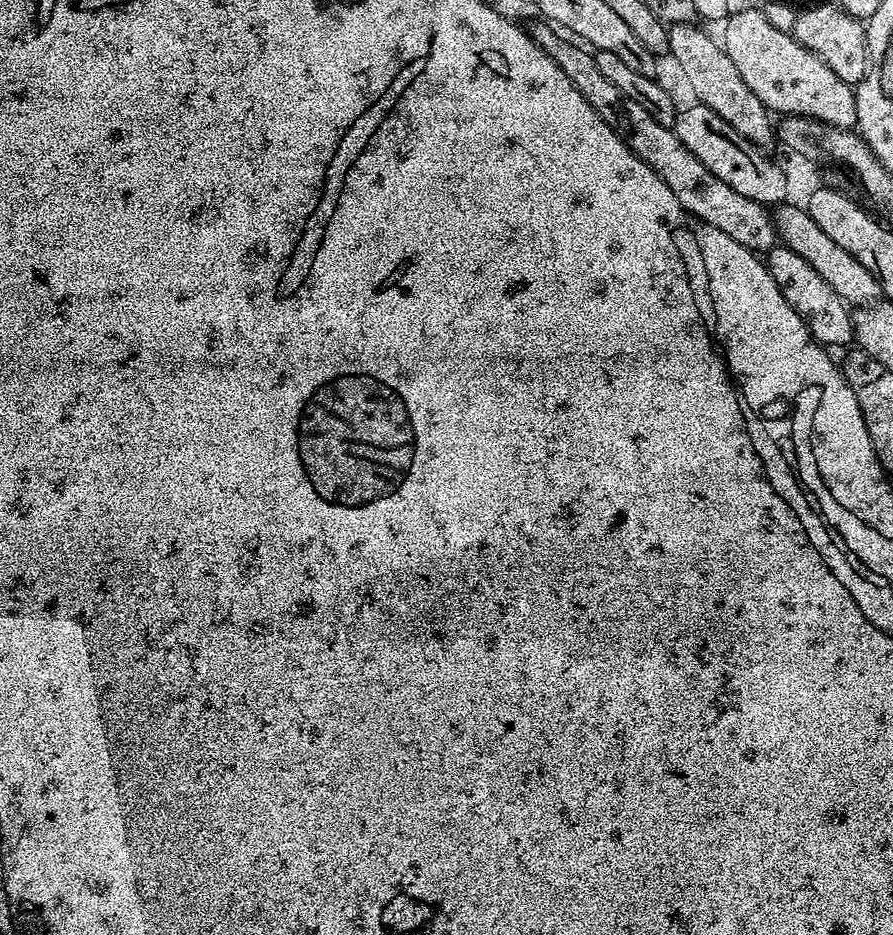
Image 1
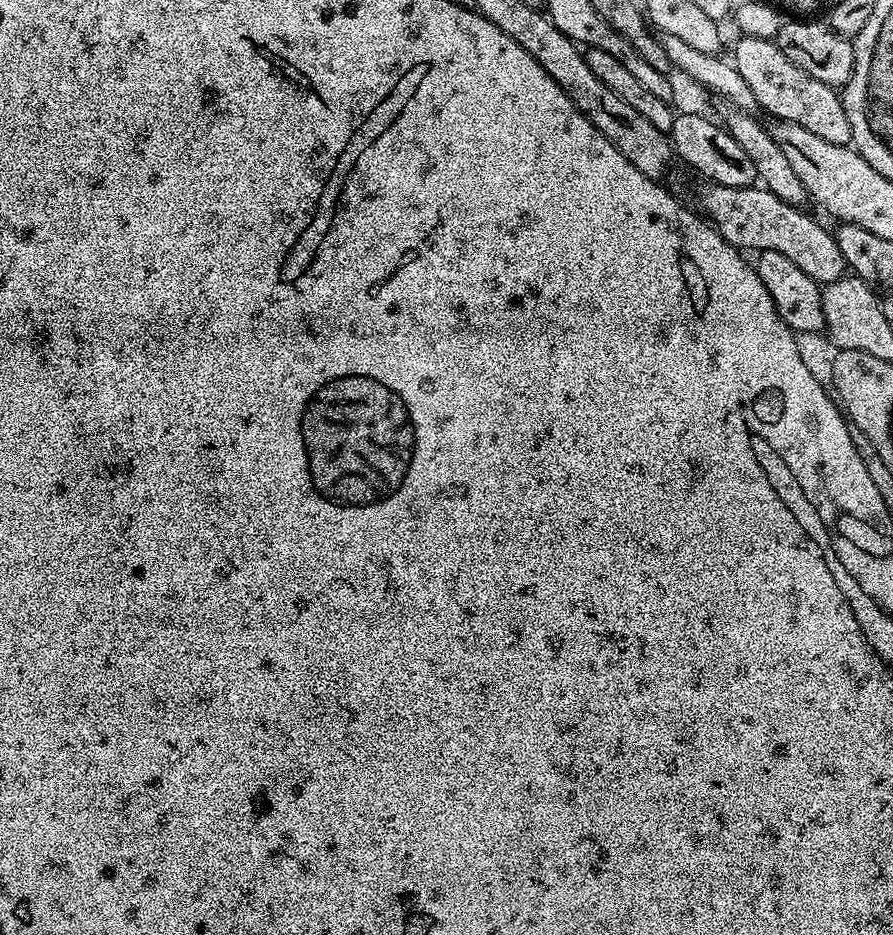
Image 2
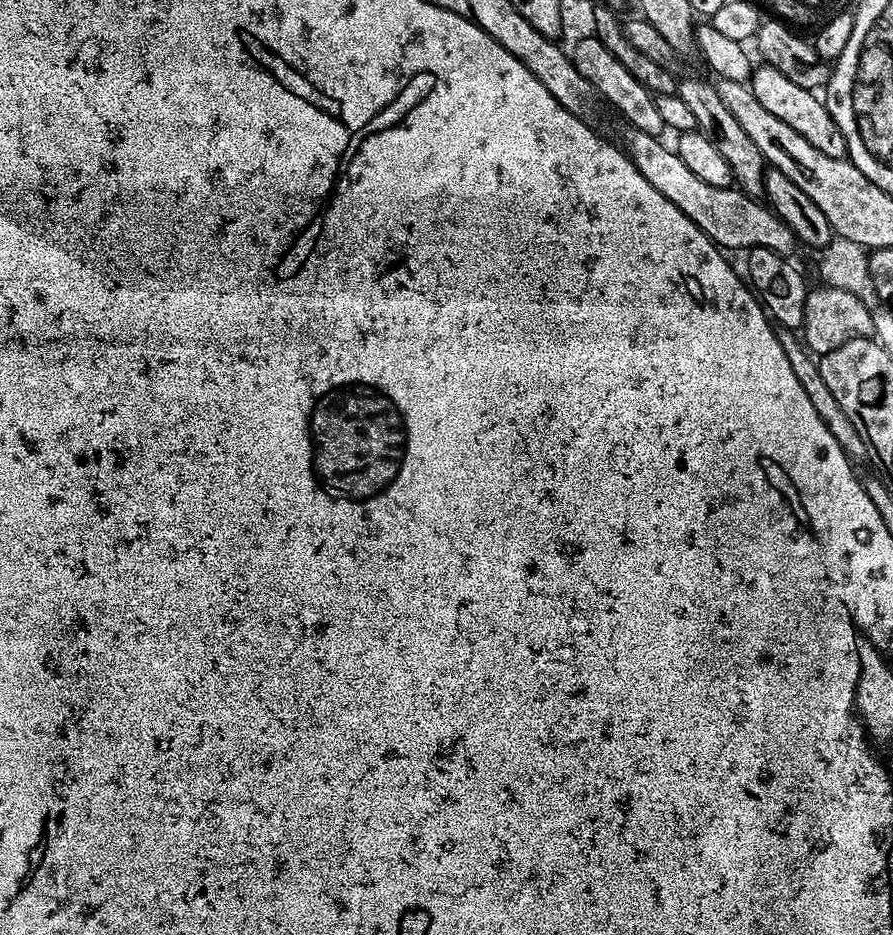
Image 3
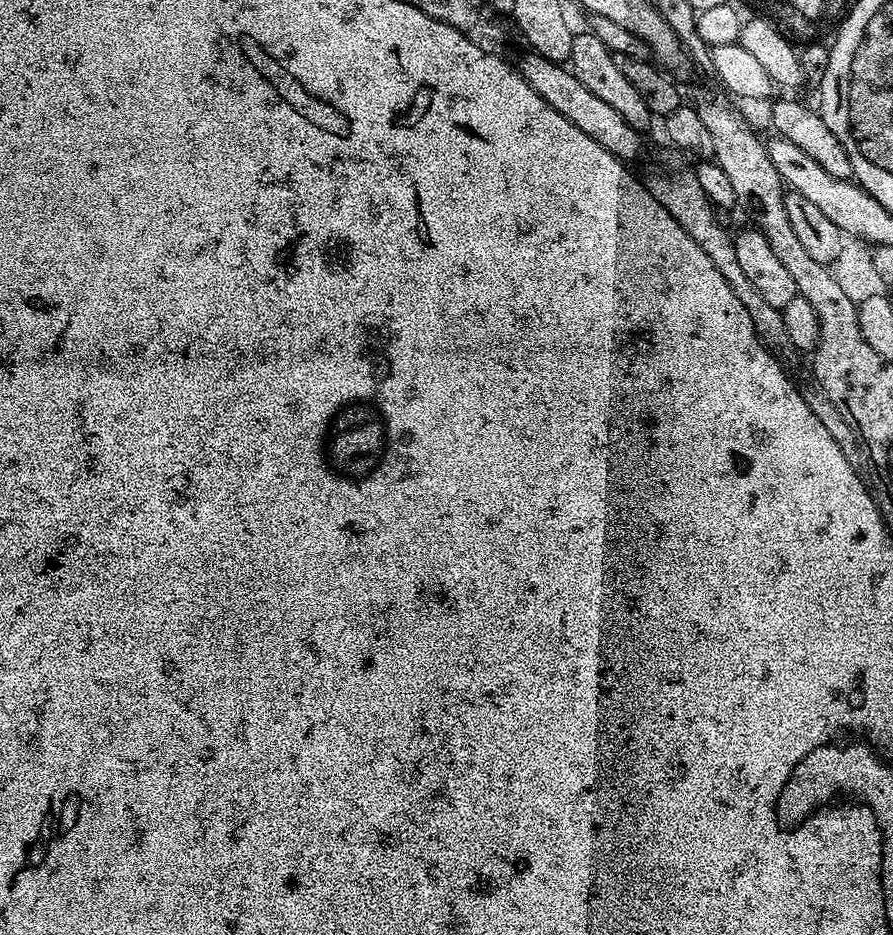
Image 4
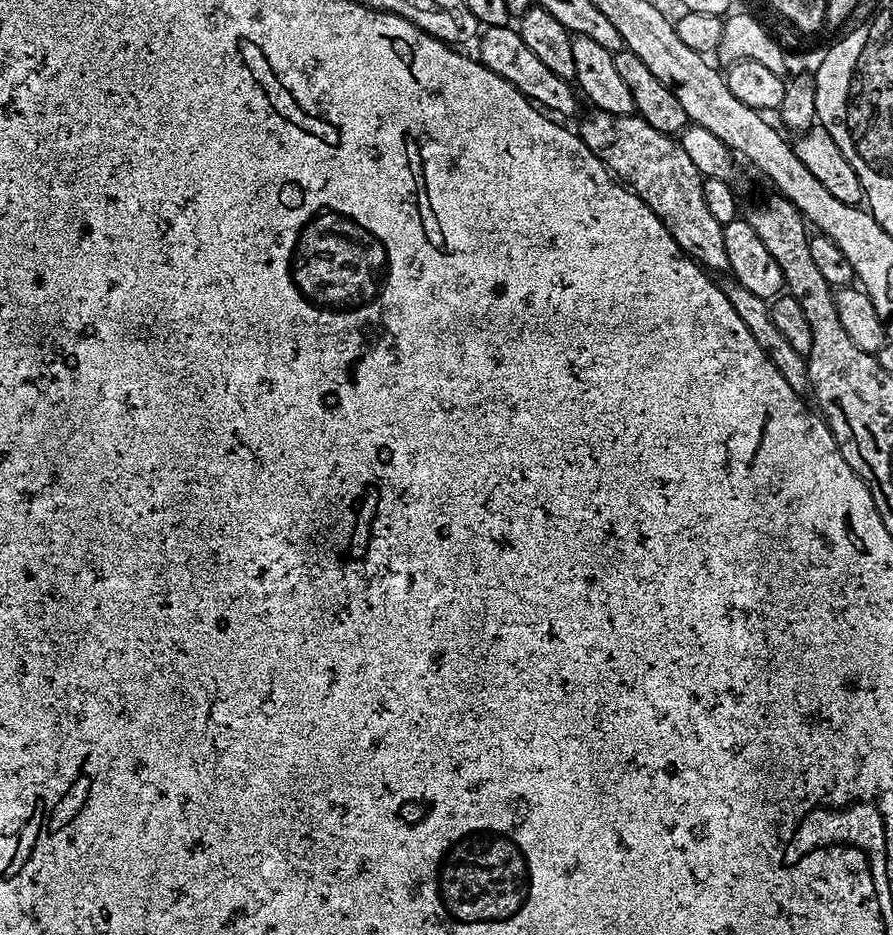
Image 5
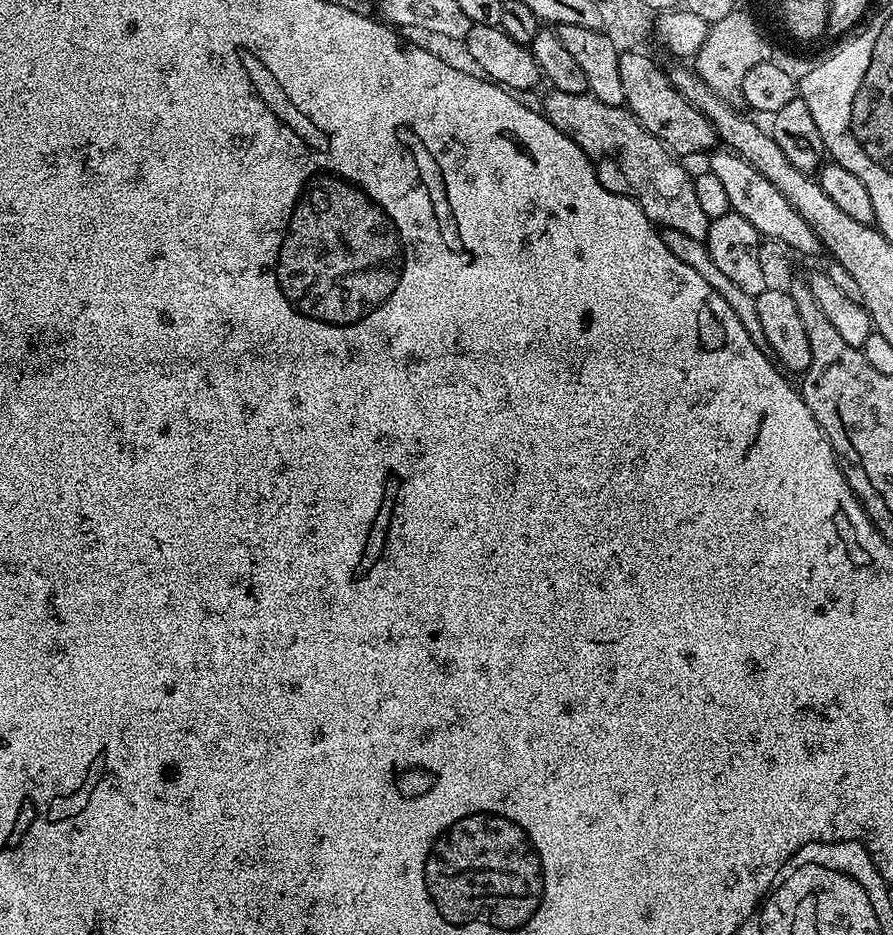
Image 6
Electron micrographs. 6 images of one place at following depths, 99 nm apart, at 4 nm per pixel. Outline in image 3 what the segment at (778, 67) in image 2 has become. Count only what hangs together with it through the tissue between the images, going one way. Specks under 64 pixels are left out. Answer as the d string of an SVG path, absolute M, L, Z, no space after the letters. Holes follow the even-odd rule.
M767 66L757 67L753 71L750 87L754 98L758 98L758 102L762 102L762 106L766 106L770 114L774 114L774 118L782 118L786 126L798 130L798 134L802 134L802 138L806 138L810 146L822 150L822 154L830 158L843 160L847 157L846 137L842 135L842 130L838 130L838 122L830 118L828 107L813 89L797 86L796 83L790 82L790 78L786 78L786 74L782 74L782 70L774 70Z

